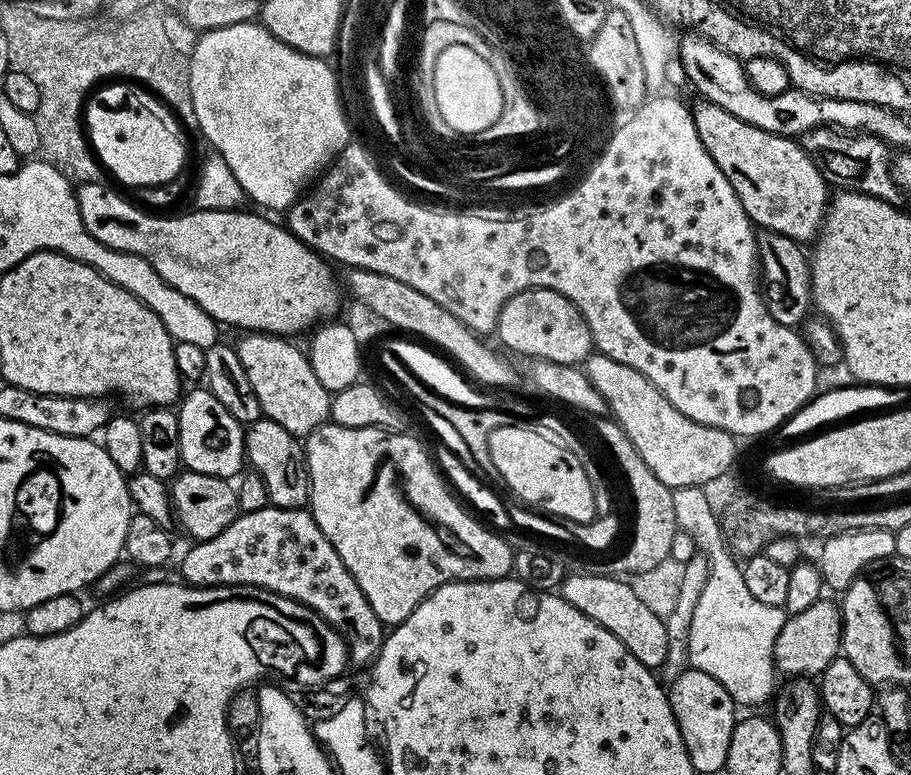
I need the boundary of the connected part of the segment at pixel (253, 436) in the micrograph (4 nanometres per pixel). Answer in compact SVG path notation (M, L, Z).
M261 418L244 429L244 454L251 471L256 472L266 482L266 494L268 503L273 508L304 508L309 503L312 483L308 480L308 463L304 457L303 443L290 434L290 430L282 430L278 422Z

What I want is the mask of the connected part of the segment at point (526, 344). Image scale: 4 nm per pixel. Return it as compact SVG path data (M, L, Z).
M528 288L524 292L514 294L514 298L510 298L506 306L502 306L496 332L510 351L517 352L520 356L528 356L527 358L532 360L549 360L580 366L594 352L586 318L582 318L574 302L549 288Z

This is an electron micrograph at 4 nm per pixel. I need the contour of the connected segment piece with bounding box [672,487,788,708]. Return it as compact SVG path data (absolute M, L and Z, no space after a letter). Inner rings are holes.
M703 487L676 488L672 497L677 527L686 530L696 548L708 559L706 584L687 634L687 663L717 678L739 707L762 704L770 700L776 690L774 642L785 625L787 613L783 608L763 605L751 597L743 569L724 539L713 501Z

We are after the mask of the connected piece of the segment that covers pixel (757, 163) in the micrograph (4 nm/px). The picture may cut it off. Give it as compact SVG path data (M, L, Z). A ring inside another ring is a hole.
M703 98L697 101L697 104L691 105L691 110L698 138L702 138L706 154L710 154L710 158L718 162L718 170L726 174L726 182L734 186L734 194L738 194L738 202L742 202L742 210L746 210L753 225L764 232L777 232L797 242L815 241L820 228L824 225L824 214L828 211L830 185L818 170L818 166L814 166L799 139L758 130L758 126L750 126L750 122L734 118L734 114L722 110L714 102Z

